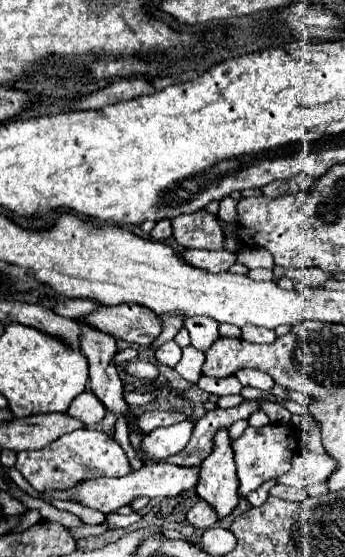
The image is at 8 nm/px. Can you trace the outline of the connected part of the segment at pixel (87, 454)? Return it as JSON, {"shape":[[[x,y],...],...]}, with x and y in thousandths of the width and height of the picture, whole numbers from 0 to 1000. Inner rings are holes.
{"shape":[[[226,770],[168,785],[157,795],[110,806],[110,810],[52,810],[46,835],[64,856],[110,882],[151,882],[151,878],[209,878],[214,871],[284,860],[284,856],[359,856],[377,849],[377,835],[354,803],[296,774],[267,770]]]}

